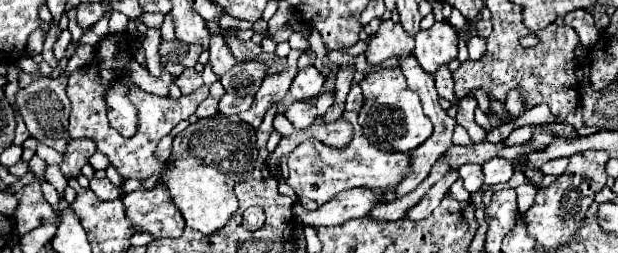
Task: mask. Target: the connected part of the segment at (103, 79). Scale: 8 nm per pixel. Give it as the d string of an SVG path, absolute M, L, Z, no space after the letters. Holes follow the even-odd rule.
M113 33L113 35L107 35L99 47L97 47L97 53L93 57L93 61L89 63L89 69L97 69L97 71L87 71L85 69L79 69L79 71L73 71L69 75L69 83L67 83L67 95L73 103L73 109L71 109L71 117L69 117L69 135L71 137L89 137L95 141L97 145L97 151L101 151L103 155L109 157L111 165L117 167L117 171L121 173L121 177L125 179L147 179L151 175L155 175L157 171L163 171L167 167L167 161L161 161L155 157L155 149L157 149L157 143L171 133L171 129L183 121L183 119L189 119L189 115L195 113L195 109L199 107L199 103L209 95L209 87L203 85L199 87L195 93L191 95L185 95L181 99L171 99L171 97L157 97L157 95L151 95L151 93L145 93L141 91L139 87L135 87L131 83L131 79L127 77L125 73L125 63L131 59L131 51L133 47L127 45L127 39L129 35L127 33ZM113 81L125 81L129 85L129 99L133 101L133 105L139 109L139 131L135 137L131 139L125 139L119 131L113 131L113 127L109 125L107 121L107 105L105 105L105 91L107 87L113 83Z

